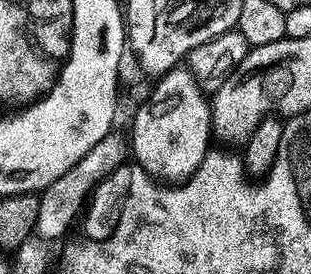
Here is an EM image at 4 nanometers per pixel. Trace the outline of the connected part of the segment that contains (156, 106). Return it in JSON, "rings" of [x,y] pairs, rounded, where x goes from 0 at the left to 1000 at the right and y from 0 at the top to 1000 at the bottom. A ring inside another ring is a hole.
{"rings":[[[559,248],[540,255],[534,270],[514,274],[502,288],[505,318],[479,343],[479,361],[457,380],[441,401],[441,420],[428,431],[428,533],[421,518],[421,562],[441,573],[437,602],[457,620],[469,620],[473,631],[492,639],[495,650],[508,657],[592,657],[617,642],[640,613],[640,599],[653,599],[662,562],[672,558],[678,544],[678,522],[672,522],[672,504],[678,507],[678,478],[685,471],[685,409],[678,398],[675,361],[666,354],[662,332],[650,328],[646,310],[633,303],[627,277],[617,259],[605,248]]]}

